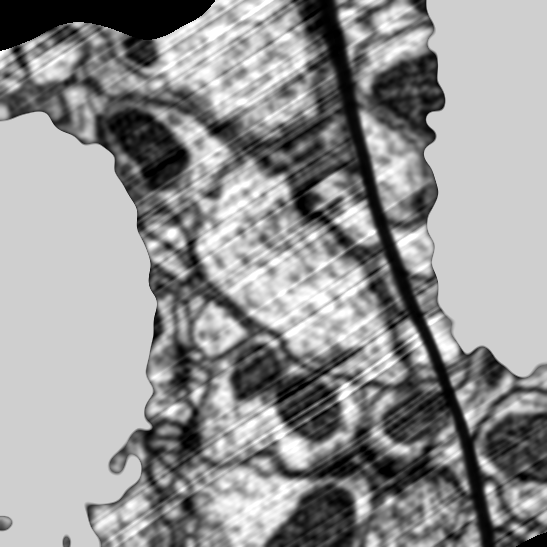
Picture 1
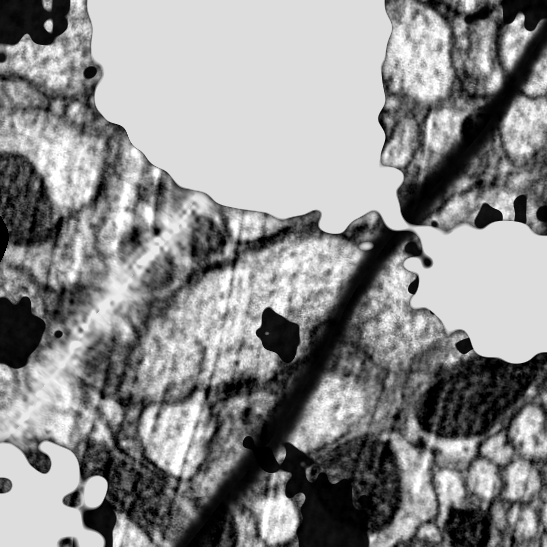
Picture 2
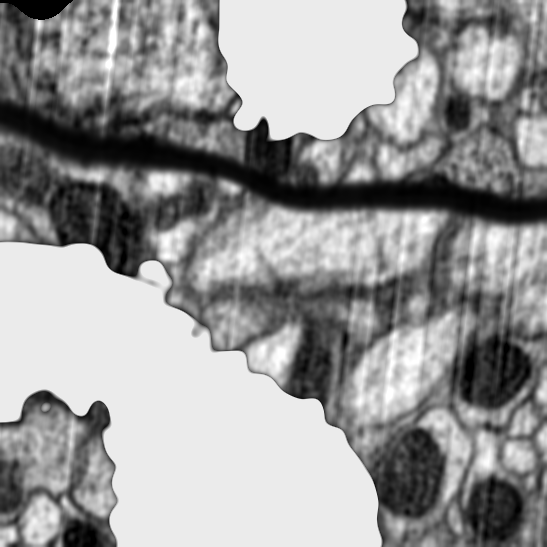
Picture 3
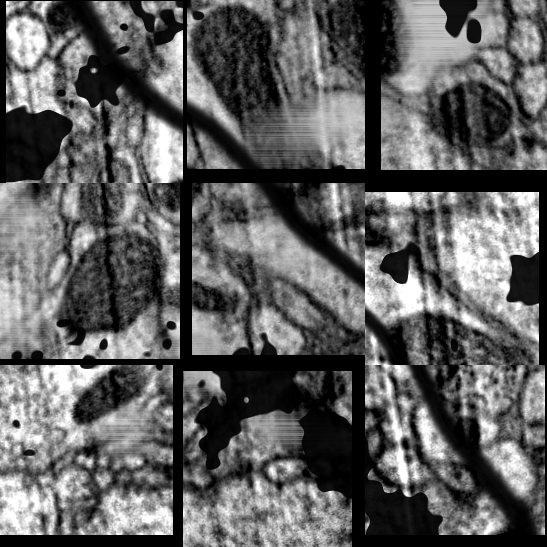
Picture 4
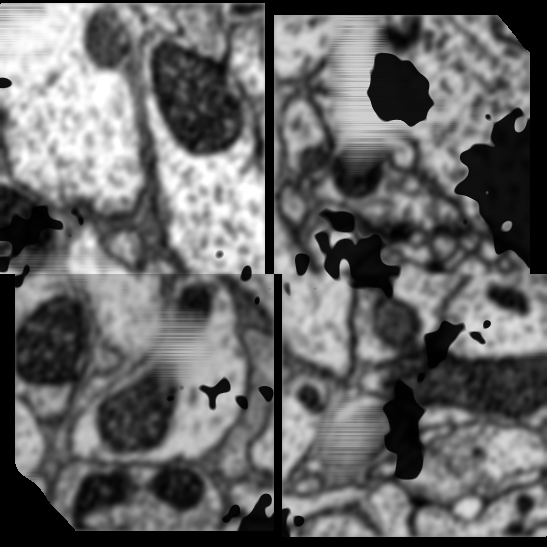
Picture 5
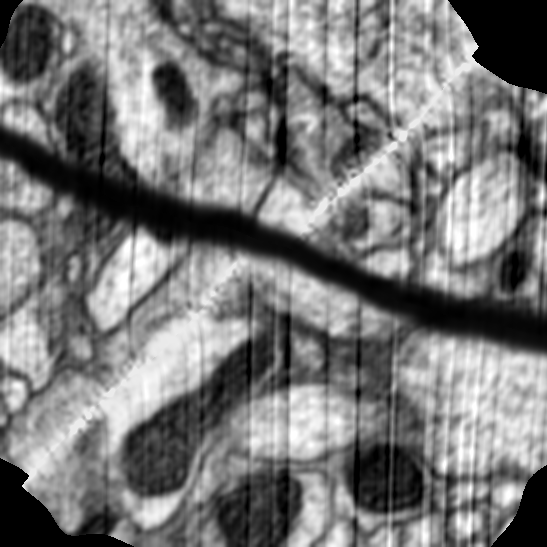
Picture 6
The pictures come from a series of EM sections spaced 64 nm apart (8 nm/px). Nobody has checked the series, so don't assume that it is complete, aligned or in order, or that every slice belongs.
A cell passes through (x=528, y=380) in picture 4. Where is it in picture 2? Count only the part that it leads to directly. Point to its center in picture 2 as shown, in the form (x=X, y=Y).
(x=528, y=129)

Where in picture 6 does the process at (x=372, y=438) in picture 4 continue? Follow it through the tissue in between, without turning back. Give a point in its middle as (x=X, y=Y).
(x=409, y=155)

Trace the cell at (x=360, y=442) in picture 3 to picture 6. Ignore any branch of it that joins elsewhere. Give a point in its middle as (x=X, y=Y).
(x=238, y=465)

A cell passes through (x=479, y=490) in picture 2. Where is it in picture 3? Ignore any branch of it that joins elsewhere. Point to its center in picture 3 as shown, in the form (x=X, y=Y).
(x=519, y=456)

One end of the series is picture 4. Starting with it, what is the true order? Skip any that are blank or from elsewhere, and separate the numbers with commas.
4, 3, 6, 5, 1, 2

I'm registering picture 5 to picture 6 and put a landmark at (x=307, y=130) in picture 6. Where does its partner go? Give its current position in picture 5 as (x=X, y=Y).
(x=402, y=208)

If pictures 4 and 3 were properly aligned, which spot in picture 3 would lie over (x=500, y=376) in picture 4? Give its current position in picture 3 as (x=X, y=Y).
(x=494, y=168)

